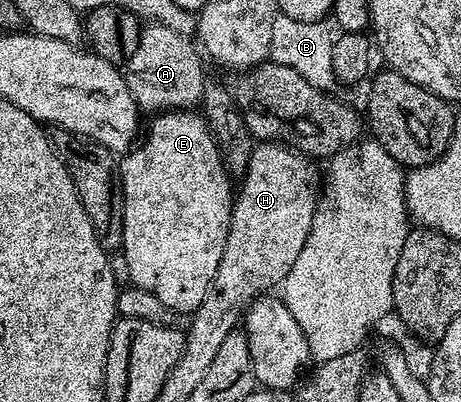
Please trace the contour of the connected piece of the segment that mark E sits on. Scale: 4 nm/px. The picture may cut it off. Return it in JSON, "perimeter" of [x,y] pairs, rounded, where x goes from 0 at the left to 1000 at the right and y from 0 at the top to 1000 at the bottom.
{"perimeter":[[[393,269],[358,274],[332,294],[338,296],[323,313],[319,306],[310,326],[308,351],[267,386],[256,413],[260,463],[269,470],[265,634],[286,689],[280,694],[293,709],[334,726],[334,736],[384,784],[408,786],[438,756],[438,736],[447,736],[447,716],[456,716],[456,697],[464,697],[464,677],[473,677],[473,647],[482,647],[482,617],[490,617],[503,545],[508,453],[486,415],[440,281]]]}

